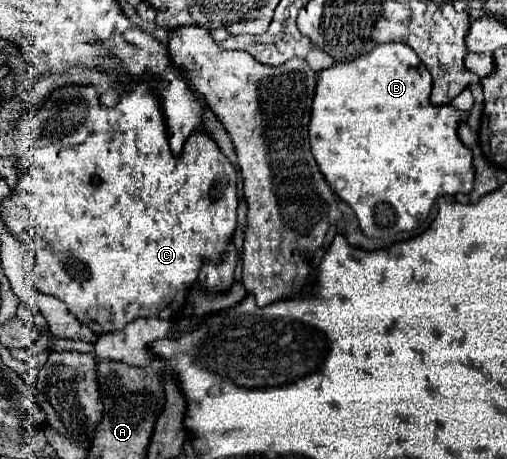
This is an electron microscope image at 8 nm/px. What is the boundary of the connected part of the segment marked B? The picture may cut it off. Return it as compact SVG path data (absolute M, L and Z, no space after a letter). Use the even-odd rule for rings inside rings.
M384 43L384 45L378 45L368 55L364 55L364 57L352 61L352 63L336 63L330 69L320 71L320 75L318 75L316 95L314 95L314 103L312 103L312 119L310 119L310 145L312 145L312 153L314 153L314 159L316 159L318 167L320 167L322 175L330 183L332 191L354 209L354 213L358 217L358 223L360 223L360 229L364 231L366 237L382 239L386 235L394 235L394 233L400 233L400 231L418 229L428 219L432 203L440 195L470 193L472 187L474 187L472 151L468 147L464 147L462 141L458 139L458 125L462 121L466 121L466 113L454 109L452 105L432 105L430 103L430 91L432 91L432 77L430 77L428 69L420 63L418 55L408 45L404 45L404 43Z

